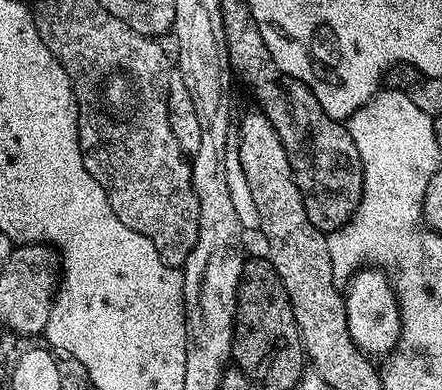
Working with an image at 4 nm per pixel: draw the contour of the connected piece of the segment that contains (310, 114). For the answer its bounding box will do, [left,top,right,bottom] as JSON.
[231,33,363,234]

